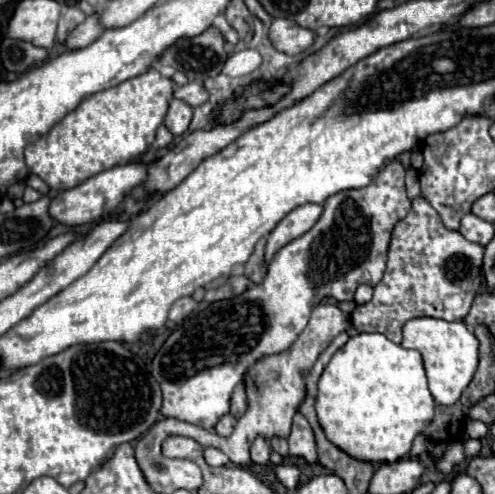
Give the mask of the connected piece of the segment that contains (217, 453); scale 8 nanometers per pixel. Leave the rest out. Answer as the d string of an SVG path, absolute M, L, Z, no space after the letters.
M214 447L204 449L204 457L206 457L206 461L208 461L210 465L214 465L214 467L220 467L220 465L228 465L228 463L230 463L228 457L226 457L220 449L214 449Z

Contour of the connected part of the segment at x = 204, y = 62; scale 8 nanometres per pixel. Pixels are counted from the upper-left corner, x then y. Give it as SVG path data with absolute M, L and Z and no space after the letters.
M208 27L196 37L184 37L170 45L158 61L182 71L190 81L204 81L206 77L216 77L228 53L224 49L224 35L216 27Z

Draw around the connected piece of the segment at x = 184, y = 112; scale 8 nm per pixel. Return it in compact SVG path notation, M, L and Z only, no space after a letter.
M172 99L166 119L164 119L164 125L170 129L170 133L182 135L188 129L190 121L192 121L192 107L180 99Z

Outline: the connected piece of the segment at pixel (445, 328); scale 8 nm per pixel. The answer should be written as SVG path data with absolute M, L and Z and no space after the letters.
M416 317L404 325L400 345L406 349L420 351L426 369L428 389L436 403L454 405L472 381L472 375L478 365L478 341L474 333L462 321L448 323L434 317Z

